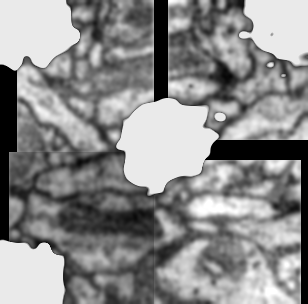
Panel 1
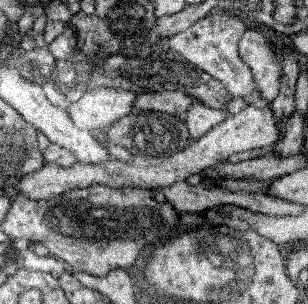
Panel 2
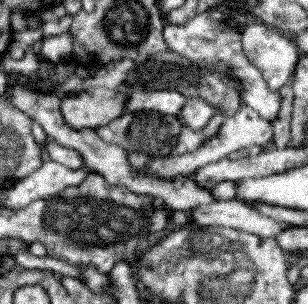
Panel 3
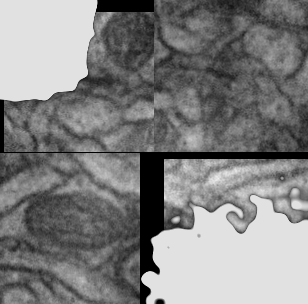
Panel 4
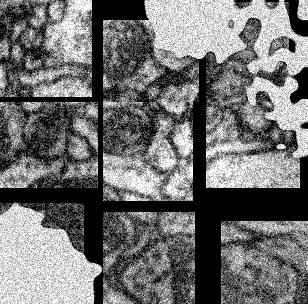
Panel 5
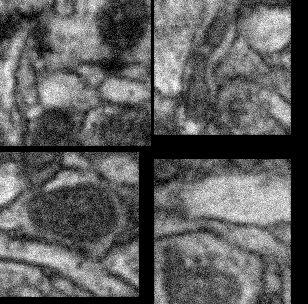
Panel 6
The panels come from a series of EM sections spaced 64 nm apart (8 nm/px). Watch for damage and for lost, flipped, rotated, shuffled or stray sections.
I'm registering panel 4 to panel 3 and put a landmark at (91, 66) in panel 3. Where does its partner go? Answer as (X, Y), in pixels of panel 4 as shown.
(95, 77)

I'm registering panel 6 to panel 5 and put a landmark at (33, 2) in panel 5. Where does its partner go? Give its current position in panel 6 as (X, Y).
(40, 0)

